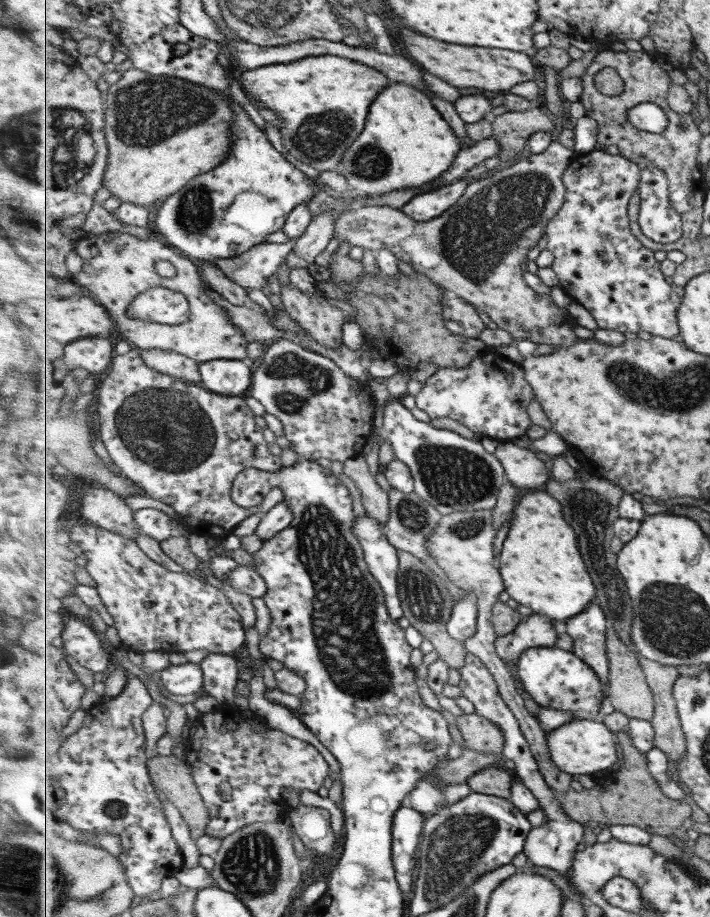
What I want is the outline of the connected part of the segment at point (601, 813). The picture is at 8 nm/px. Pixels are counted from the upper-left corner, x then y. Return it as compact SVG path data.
M623 730L618 732L618 741L624 758L624 766L617 771L617 778L611 786L601 785L600 789L594 787L582 789L579 792L575 792L572 788L569 788L567 792L559 792L551 788L564 814L571 820L583 824L592 820L603 823L604 826L635 825L651 834L681 836L677 834L677 830L681 830L685 820L690 820L693 816L691 806L684 800L675 800L663 793L662 786L650 772L646 754L635 748L629 733Z

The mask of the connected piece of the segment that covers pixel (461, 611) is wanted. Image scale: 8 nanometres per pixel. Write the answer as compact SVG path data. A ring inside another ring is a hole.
M471 594L466 600L455 603L454 612L448 622L448 631L453 638L467 641L478 631L478 597Z

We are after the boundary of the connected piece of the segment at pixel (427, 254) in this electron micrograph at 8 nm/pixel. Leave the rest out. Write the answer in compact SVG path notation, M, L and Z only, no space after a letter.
M553 141L545 152L519 158L508 168L473 182L455 206L433 221L416 221L402 209L387 205L351 208L335 222L335 238L338 242L346 241L364 250L393 250L393 254L411 265L413 270L429 276L443 289L453 291L485 312L499 328L513 335L515 343L530 340L537 344L551 344L556 348L567 343L575 344L580 339L572 336L575 333L570 326L569 314L556 305L553 294L539 294L527 284L521 264L527 259L531 248L535 248L545 236L548 222L558 216L565 204L567 190L563 176L576 153L565 148L561 142Z

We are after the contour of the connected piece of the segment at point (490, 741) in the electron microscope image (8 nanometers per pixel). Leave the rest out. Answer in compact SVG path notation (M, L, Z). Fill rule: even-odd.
M476 712L456 718L456 726L463 739L463 749L485 753L502 753L505 731L497 723L478 715Z

